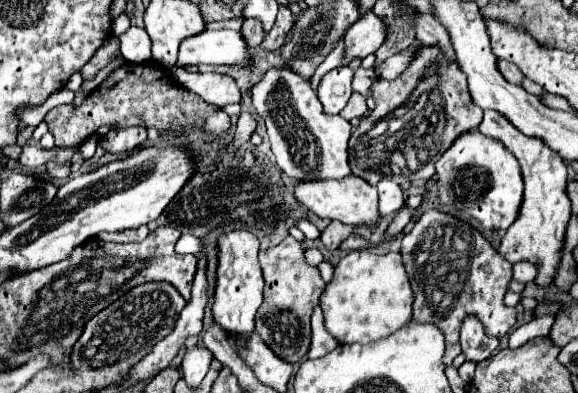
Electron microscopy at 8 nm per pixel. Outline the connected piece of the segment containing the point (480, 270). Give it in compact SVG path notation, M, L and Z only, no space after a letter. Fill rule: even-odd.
M434 209L426 211L416 221L414 229L408 235L404 235L400 253L404 257L404 267L410 275L410 283L412 283L412 291L414 291L414 321L430 323L430 319L438 319L438 321L434 321L434 325L444 333L446 351L444 351L442 361L446 365L450 365L454 361L454 357L460 355L460 351L462 351L460 343L458 343L458 329L460 329L462 317L466 317L466 313L478 315L480 321L484 321L486 335L490 335L490 337L506 335L510 331L510 327L516 323L516 309L508 309L502 301L504 293L508 289L508 281L512 279L512 263L506 261L480 235L480 231L468 227L464 221L458 221L456 217L434 211Z

